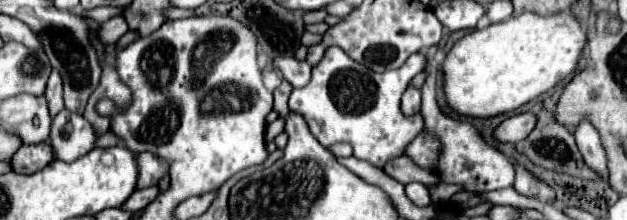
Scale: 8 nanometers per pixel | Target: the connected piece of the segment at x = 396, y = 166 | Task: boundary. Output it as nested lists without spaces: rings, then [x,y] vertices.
[[[405,155],[389,161],[389,165],[385,165],[385,173],[403,185],[407,185],[411,181],[419,181],[423,185],[439,183],[439,179],[433,173],[429,173],[427,169],[417,169],[417,165],[413,165],[413,161],[409,161]]]

